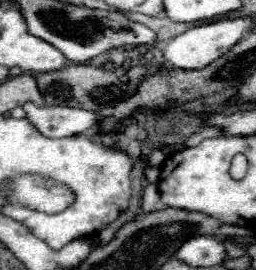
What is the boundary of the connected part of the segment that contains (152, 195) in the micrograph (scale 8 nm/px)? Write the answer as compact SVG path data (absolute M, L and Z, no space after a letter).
M148 184L147 187L144 189L143 196L142 196L143 211L145 213L148 213L148 212L159 210L161 208L165 208L165 207L160 207L160 206L163 206L163 205L161 205L161 202L160 202L157 185L156 184Z

